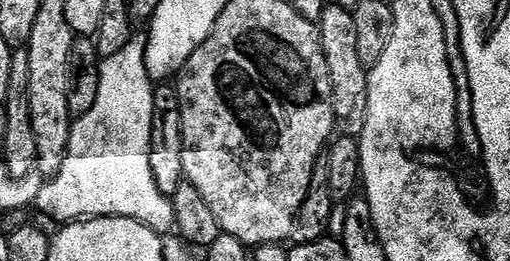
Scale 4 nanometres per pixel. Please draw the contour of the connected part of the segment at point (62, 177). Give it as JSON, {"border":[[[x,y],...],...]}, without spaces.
{"border":[[[134,32],[128,40],[128,44],[125,44],[120,52],[116,52],[115,55],[108,58],[101,59],[100,92],[96,92],[96,104],[92,104],[92,109],[83,118],[73,119],[70,128],[70,139],[68,140],[68,152],[64,156],[64,164],[60,168],[60,172],[54,175],[52,180],[43,181],[36,203],[36,210],[38,212],[47,213],[48,216],[54,217],[61,224],[69,224],[87,218],[131,218],[148,228],[152,228],[159,236],[169,235],[175,229],[174,203],[167,195],[160,192],[160,188],[156,188],[156,180],[152,176],[152,164],[150,163],[155,83],[151,82],[148,76],[148,68],[146,67],[146,39],[147,35],[145,33]]]}

